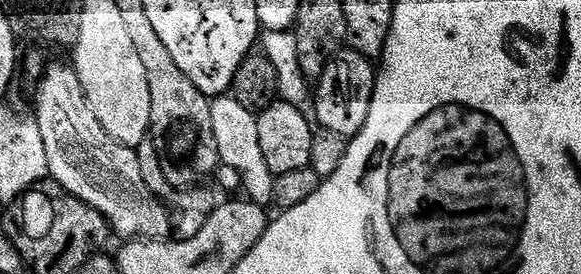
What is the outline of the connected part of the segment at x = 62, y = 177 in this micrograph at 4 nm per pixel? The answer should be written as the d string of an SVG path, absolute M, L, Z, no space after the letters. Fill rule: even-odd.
M55 63L48 66L41 76L43 84L39 87L39 96L35 99L33 114L41 129L41 141L45 141L45 157L50 178L62 185L73 197L77 197L87 206L97 209L107 218L112 232L120 235L123 241L163 241L173 231L173 217L167 205L151 194L145 177L141 177L141 165L137 161L136 148L117 142L94 117L87 99L83 95L81 81L74 66Z

